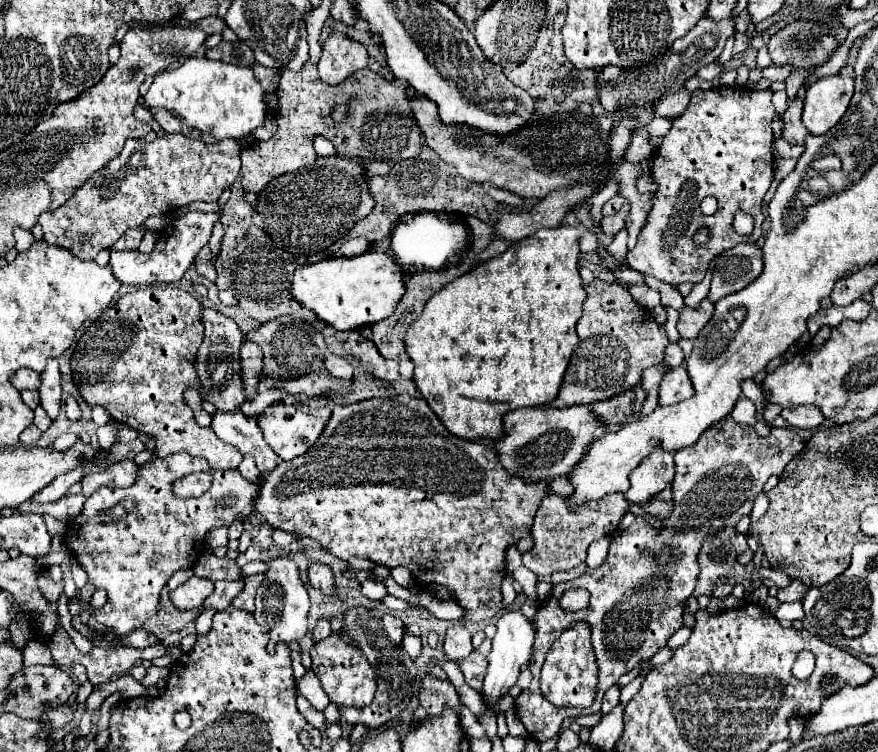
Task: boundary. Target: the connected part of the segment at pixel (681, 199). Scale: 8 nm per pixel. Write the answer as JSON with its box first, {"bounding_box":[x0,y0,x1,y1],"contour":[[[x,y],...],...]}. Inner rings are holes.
{"bounding_box":[628,86,774,284],"contour":[[[718,86],[710,90],[692,92],[692,100],[682,116],[672,120],[670,132],[664,136],[662,146],[654,154],[652,176],[658,184],[658,192],[654,194],[652,212],[648,216],[646,226],[642,228],[636,248],[628,252],[628,266],[650,274],[668,284],[692,282],[698,284],[706,276],[708,262],[724,252],[726,248],[734,248],[736,244],[756,242],[762,236],[762,200],[774,180],[774,158],[772,158],[772,90],[748,90],[740,86]],[[706,196],[714,196],[718,200],[718,210],[712,216],[704,216],[700,212],[700,200]],[[736,210],[746,210],[756,216],[756,228],[750,236],[740,236],[732,228],[732,218]],[[700,228],[710,230],[710,240],[702,246],[692,242],[694,234]]]}

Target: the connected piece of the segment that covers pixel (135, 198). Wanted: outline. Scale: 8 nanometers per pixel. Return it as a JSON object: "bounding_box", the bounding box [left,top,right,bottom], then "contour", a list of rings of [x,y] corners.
{"bounding_box":[40,134,240,260],"contour":[[[164,134],[154,142],[130,140],[124,150],[110,160],[90,182],[86,182],[68,202],[64,202],[54,212],[44,212],[40,216],[40,226],[44,230],[44,240],[54,246],[70,250],[80,260],[94,260],[100,250],[110,248],[126,230],[138,228],[152,214],[168,214],[190,202],[216,202],[224,188],[232,186],[240,174],[240,144],[236,140],[220,140],[218,144],[206,144],[202,140],[188,138],[184,134]]]}

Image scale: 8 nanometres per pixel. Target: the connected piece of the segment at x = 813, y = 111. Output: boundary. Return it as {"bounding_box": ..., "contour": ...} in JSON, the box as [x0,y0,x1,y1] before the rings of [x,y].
{"bounding_box":[802,76,854,134],"contour":[[[826,76],[808,86],[802,122],[812,134],[826,134],[844,116],[854,92],[850,76]]]}

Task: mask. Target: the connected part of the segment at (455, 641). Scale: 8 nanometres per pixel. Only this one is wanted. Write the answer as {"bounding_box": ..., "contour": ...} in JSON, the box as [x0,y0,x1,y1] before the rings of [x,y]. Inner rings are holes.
{"bounding_box":[444,624,472,660],"contour":[[[452,624],[448,626],[448,632],[446,632],[446,640],[444,640],[444,652],[448,656],[448,660],[462,660],[466,658],[470,652],[472,652],[472,636],[470,632],[460,626],[460,624]]]}

